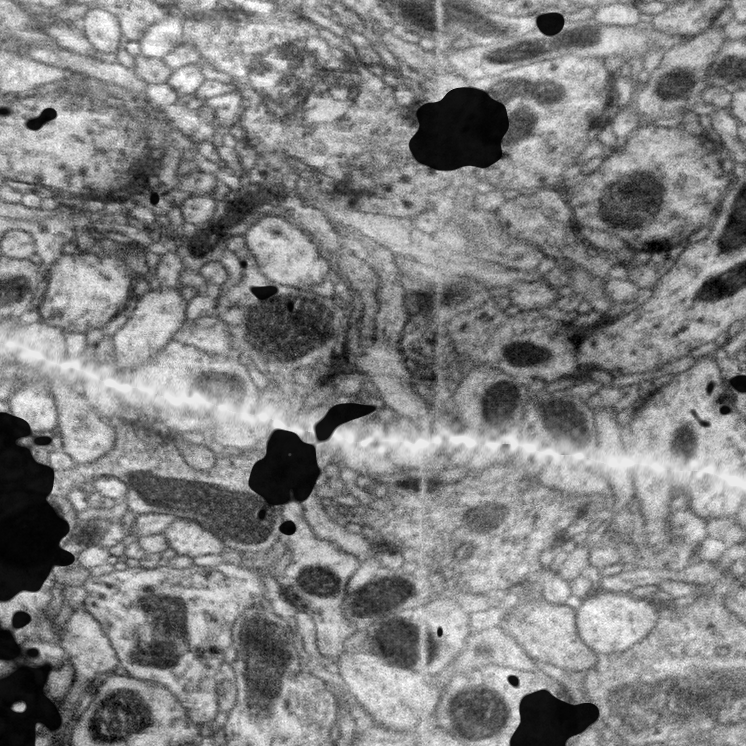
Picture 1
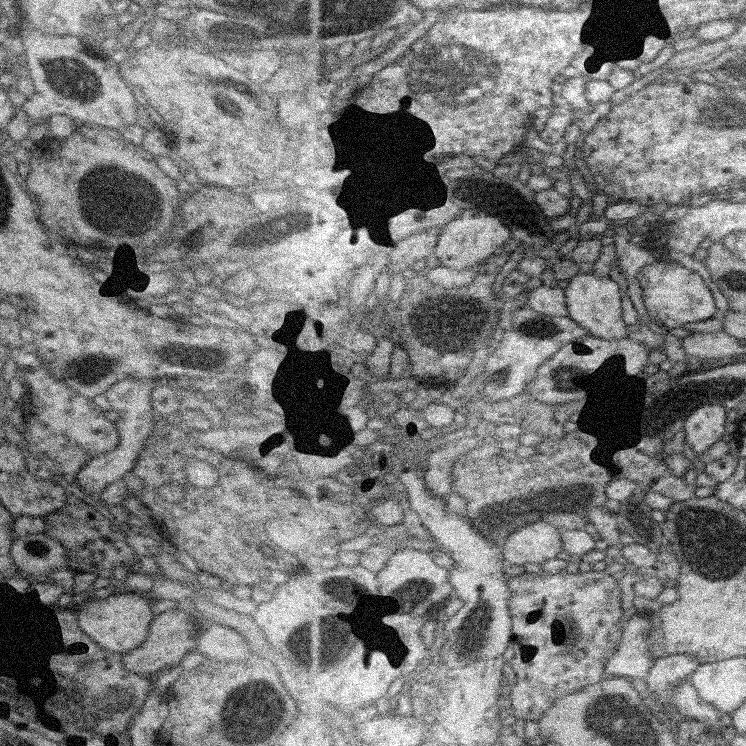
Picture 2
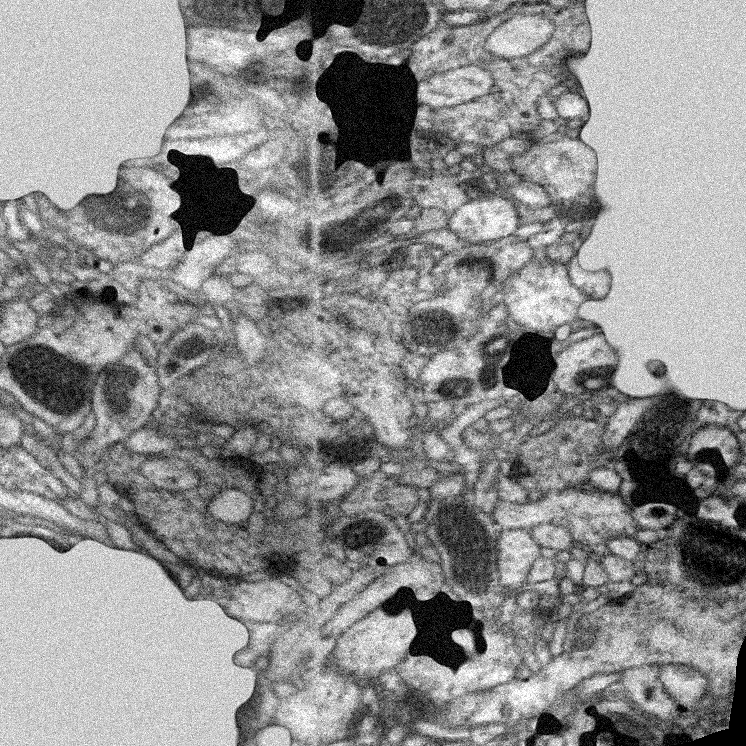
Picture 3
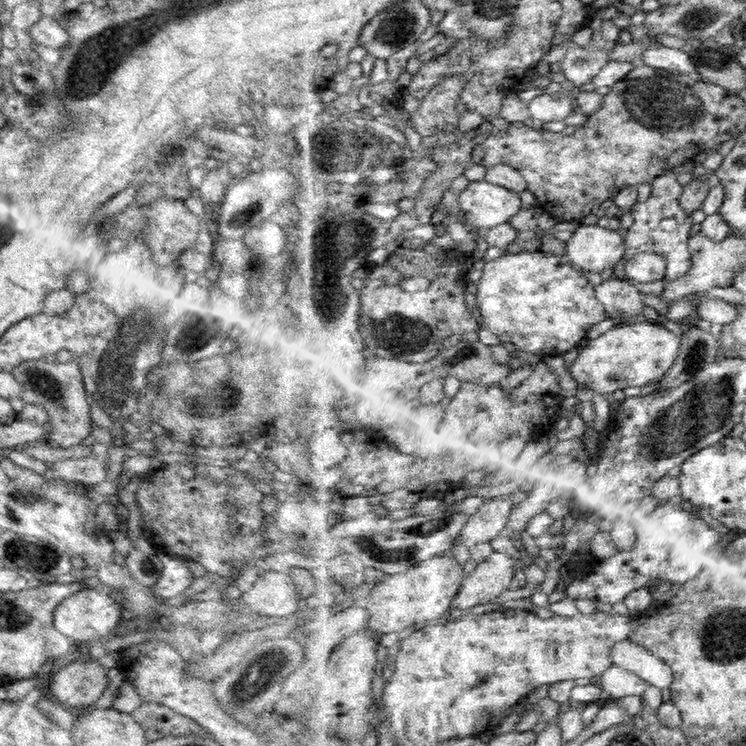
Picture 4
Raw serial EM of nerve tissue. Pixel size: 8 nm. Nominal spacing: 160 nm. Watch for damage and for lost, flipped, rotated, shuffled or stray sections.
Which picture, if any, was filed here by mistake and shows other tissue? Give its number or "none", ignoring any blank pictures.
none

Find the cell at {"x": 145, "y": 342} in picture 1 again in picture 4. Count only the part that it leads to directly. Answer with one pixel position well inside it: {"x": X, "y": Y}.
{"x": 599, "y": 250}

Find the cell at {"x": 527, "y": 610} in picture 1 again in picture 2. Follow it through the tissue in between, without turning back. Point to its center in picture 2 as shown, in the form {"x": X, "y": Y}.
{"x": 172, "y": 635}

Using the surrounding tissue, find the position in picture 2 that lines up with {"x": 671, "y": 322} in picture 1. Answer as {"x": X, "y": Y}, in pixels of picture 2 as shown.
{"x": 82, "y": 320}

